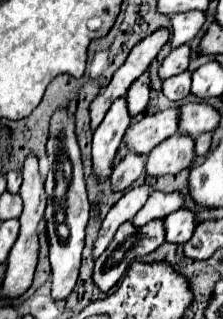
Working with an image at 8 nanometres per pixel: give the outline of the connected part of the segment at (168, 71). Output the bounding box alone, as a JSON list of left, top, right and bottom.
[159,46,189,80]

